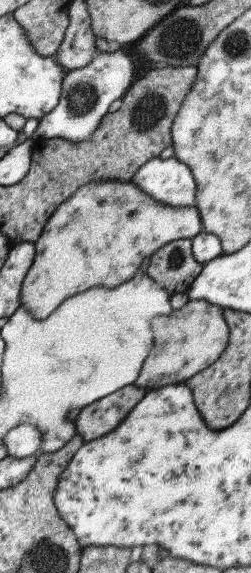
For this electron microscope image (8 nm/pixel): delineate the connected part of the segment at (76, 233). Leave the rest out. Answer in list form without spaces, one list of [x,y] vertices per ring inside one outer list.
[[[95,180],[75,190],[67,200],[53,211],[34,243],[34,263],[23,280],[21,305],[35,319],[51,315],[67,298],[95,286],[114,288],[133,279],[141,267],[142,259],[151,257],[158,248],[171,241],[192,239],[202,232],[199,210],[193,206],[169,206],[155,200],[133,181]]]

